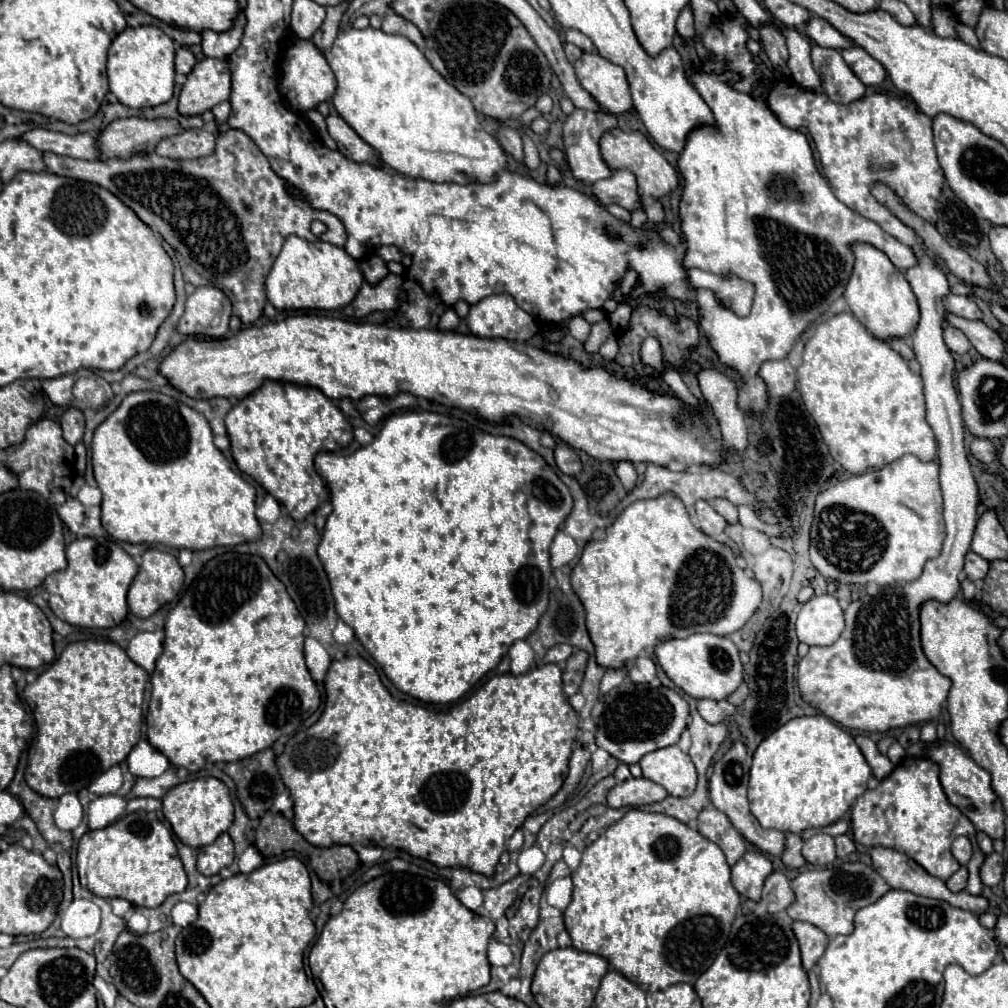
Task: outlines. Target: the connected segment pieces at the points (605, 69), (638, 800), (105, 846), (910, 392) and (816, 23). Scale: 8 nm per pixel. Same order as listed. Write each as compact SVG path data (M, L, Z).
M583 54L575 62L575 72L581 86L603 106L605 112L621 114L633 108L625 70L599 54Z
M629 778L609 790L607 804L611 808L623 806L647 806L667 798L667 790L647 778Z
M133 812L107 828L89 830L79 842L77 866L81 886L95 896L125 898L135 906L157 908L167 896L183 892L187 886L187 874L173 836L153 812Z
M841 312L815 328L805 342L803 364L797 368L797 382L805 408L817 422L831 456L851 474L883 468L905 454L913 454L923 462L935 460L937 440L925 420L921 376L913 374L907 362L885 340L875 338L851 312Z
M813 16L813 18L807 22L805 34L807 34L807 38L809 38L811 42L815 42L815 44L819 44L819 46L825 46L825 48L837 48L837 50L841 50L841 48L847 48L847 46L853 44L851 38L839 34L827 20L817 18L817 16Z

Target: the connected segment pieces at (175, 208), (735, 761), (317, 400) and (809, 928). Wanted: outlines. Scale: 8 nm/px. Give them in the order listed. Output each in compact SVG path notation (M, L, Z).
M231 128L227 132L221 132L217 136L215 154L197 158L197 160L171 160L171 158L157 156L153 150L131 156L129 160L123 160L123 158L77 160L77 158L57 156L57 154L49 154L49 152L43 154L43 158L45 158L49 172L53 172L57 176L67 176L67 178L99 184L99 186L107 188L111 194L115 194L151 230L159 232L161 238L169 246L173 246L187 283L198 287L211 282L213 286L223 290L227 296L231 294L233 314L239 316L245 326L251 326L263 314L263 306L267 302L265 278L281 250L283 240L289 234L299 234L301 238L309 238L313 242L313 240L317 240L317 236L311 232L311 222L321 220L327 226L327 232L321 234L319 240L341 246L341 248L345 246L345 240L347 240L343 222L331 212L315 210L299 194L299 190L289 188L287 182L271 170L267 158L257 148L257 144L241 130Z
M733 742L733 746L713 764L713 776L709 778L709 798L711 804L725 812L731 820L731 824L743 834L745 840L749 840L753 846L757 846L761 852L771 856L781 856L785 848L785 834L779 830L767 830L761 828L757 818L749 812L749 800L747 800L747 782L749 782L749 768L751 758L747 756L747 748L743 742Z
M265 384L227 412L225 426L239 470L255 478L277 498L293 520L305 520L327 500L327 486L313 468L315 456L353 442L353 426L345 420L343 412L321 390L295 384Z
M793 922L793 932L801 946L803 968L811 970L817 964L817 960L823 956L825 948L829 944L829 938L817 926L807 924L807 922Z

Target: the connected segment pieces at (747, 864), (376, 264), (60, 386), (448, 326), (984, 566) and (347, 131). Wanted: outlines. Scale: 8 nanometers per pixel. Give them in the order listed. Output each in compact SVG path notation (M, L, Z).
M749 850L741 860L737 860L737 864L731 866L731 884L741 896L759 902L763 882L771 872L771 860L759 850Z
M379 256L361 258L361 260L359 260L359 266L361 266L361 272L363 272L365 280L371 282L371 284L377 284L377 280L383 280L383 278L389 274L385 262L383 262Z
M67 374L67 376L43 380L41 386L53 404L69 408L69 406L73 406L73 400L75 400L73 398L73 384L77 382L77 378L79 378L77 374Z
M449 308L449 310L445 310L445 314L439 318L437 328L439 328L439 330L455 330L457 324L459 324L459 316L455 314L453 308Z
M969 552L965 556L965 572L971 580L983 580L989 572L989 562L983 560L981 556L977 556L975 552Z
M331 114L327 118L327 128L343 156L347 156L353 162L371 162L373 164L373 160L375 160L377 166L383 166L379 154L345 120Z

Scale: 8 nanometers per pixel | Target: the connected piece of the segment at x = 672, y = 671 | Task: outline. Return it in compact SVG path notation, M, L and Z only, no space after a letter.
M691 634L687 638L671 638L655 648L655 656L675 686L693 698L723 700L733 694L735 688L743 682L743 664L739 660L739 650L725 636Z

